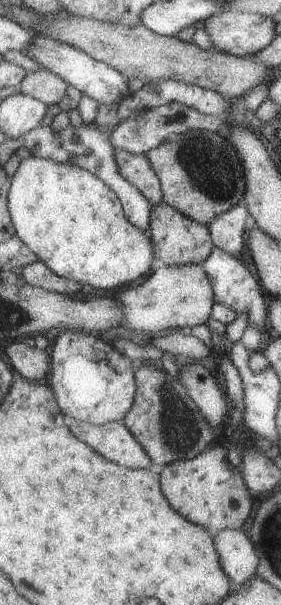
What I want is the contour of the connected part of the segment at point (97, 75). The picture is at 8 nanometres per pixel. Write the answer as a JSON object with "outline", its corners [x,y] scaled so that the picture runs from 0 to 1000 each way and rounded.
{"outline":[[[135,56],[114,68],[114,78],[93,81],[85,88],[100,94],[114,94],[128,104],[142,104],[149,111],[224,127],[249,140],[292,150],[299,159],[313,155],[320,160],[335,160],[356,172],[413,174],[470,155],[456,127],[441,127],[423,114],[406,114],[395,107],[345,99],[302,84],[260,74],[221,71],[214,66]]]}

